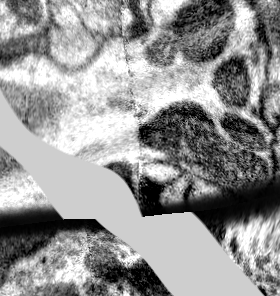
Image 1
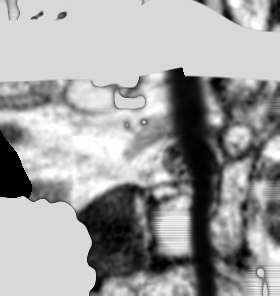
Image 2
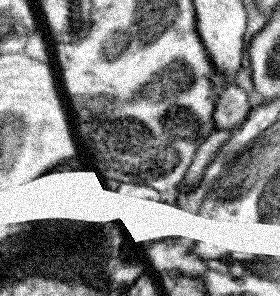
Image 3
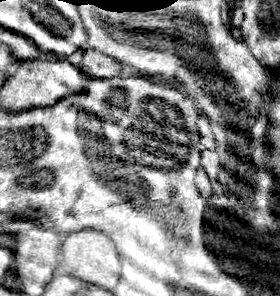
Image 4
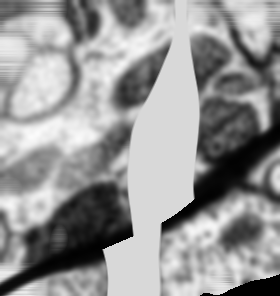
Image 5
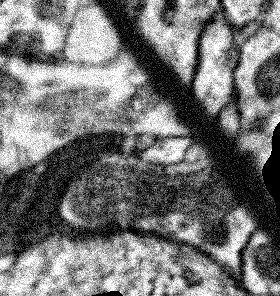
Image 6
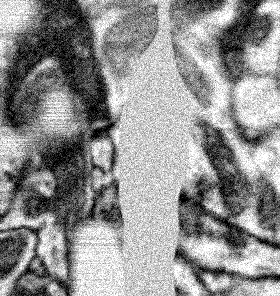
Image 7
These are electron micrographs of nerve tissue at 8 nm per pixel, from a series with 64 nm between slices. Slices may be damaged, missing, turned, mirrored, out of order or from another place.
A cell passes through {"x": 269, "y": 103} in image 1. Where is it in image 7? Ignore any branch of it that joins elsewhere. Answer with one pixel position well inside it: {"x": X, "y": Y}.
{"x": 217, "y": 282}

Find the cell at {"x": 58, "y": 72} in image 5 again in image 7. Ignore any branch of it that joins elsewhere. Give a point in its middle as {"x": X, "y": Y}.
{"x": 260, "y": 103}

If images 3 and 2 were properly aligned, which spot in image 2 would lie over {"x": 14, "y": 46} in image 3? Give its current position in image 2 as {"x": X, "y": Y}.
{"x": 58, "y": 95}

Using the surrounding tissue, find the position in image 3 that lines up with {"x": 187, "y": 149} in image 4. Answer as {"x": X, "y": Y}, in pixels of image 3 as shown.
{"x": 117, "y": 167}

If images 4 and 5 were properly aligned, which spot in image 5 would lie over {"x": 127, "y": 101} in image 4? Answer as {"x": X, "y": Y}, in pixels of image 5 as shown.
{"x": 249, "y": 93}

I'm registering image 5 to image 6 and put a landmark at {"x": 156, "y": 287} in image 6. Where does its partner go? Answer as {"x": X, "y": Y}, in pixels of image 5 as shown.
{"x": 233, "y": 260}

